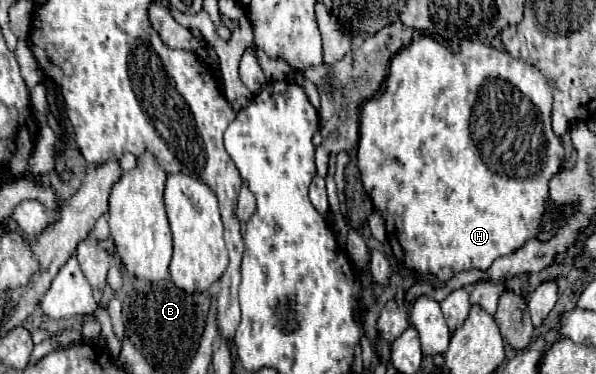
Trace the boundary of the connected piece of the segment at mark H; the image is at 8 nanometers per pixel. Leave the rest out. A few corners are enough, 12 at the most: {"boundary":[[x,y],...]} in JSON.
{"boundary":[[392,58],[360,180],[446,282],[534,238],[560,172],[540,70]]}

